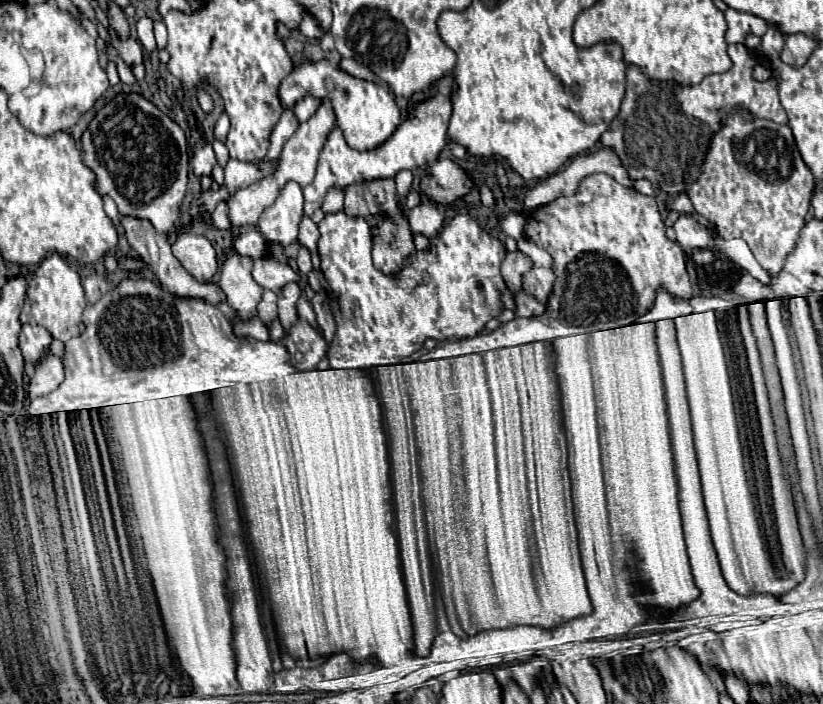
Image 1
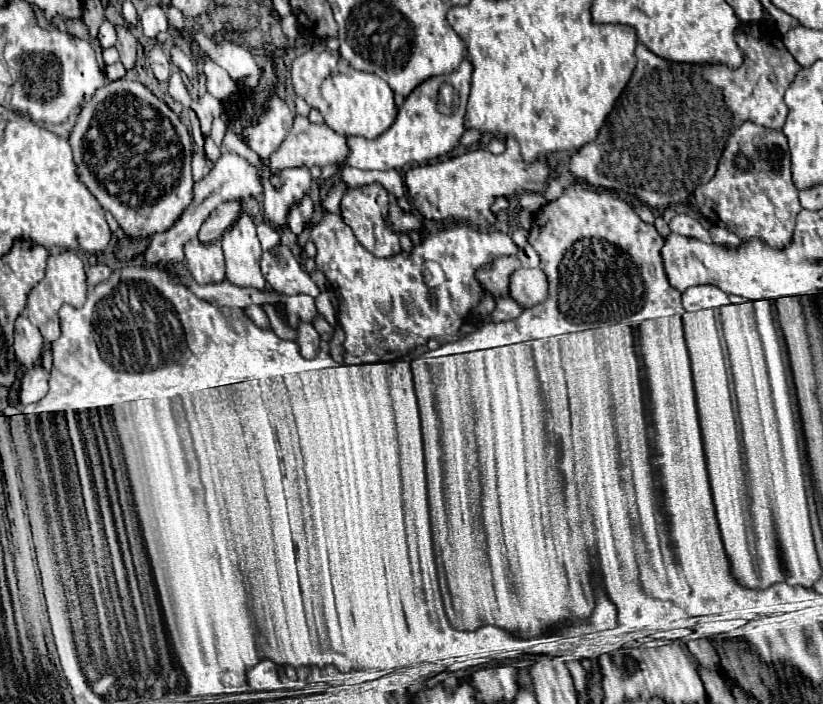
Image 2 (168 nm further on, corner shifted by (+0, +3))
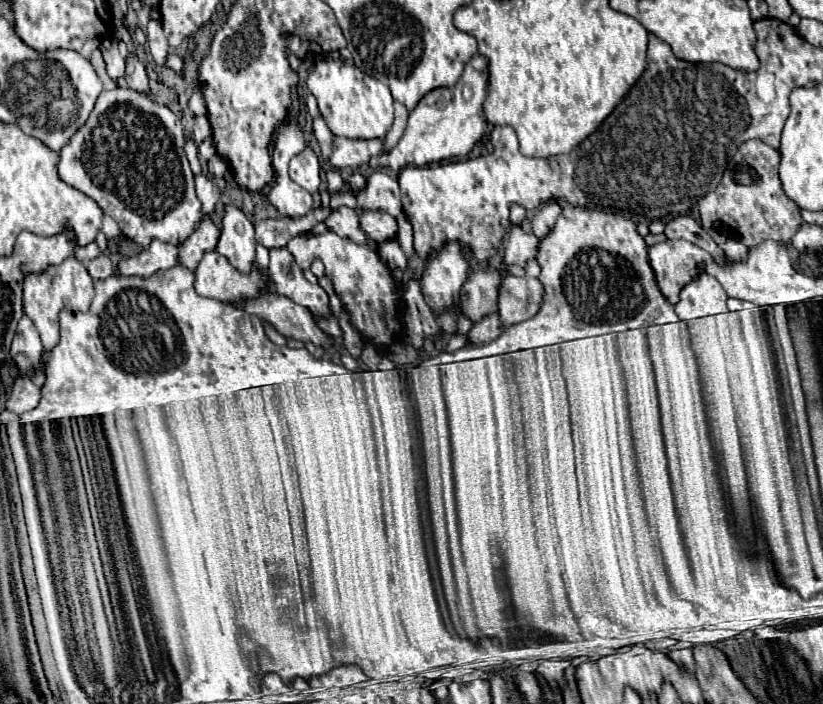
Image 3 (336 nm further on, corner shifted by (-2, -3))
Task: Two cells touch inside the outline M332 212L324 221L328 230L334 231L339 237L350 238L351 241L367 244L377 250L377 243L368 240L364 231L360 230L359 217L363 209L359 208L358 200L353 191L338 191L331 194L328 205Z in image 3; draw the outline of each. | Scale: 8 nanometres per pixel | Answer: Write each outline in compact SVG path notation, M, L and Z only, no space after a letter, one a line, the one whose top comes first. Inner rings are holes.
M338 191L331 194L330 203L328 205L332 210L338 209L342 206L351 207L352 209L358 209L359 203L356 200L356 195L353 191Z
M342 206L332 210L330 216L324 221L328 230L334 231L339 237L350 238L351 241L360 244L367 244L374 250L377 250L377 243L368 240L364 231L360 230L359 217L363 209L352 209Z

